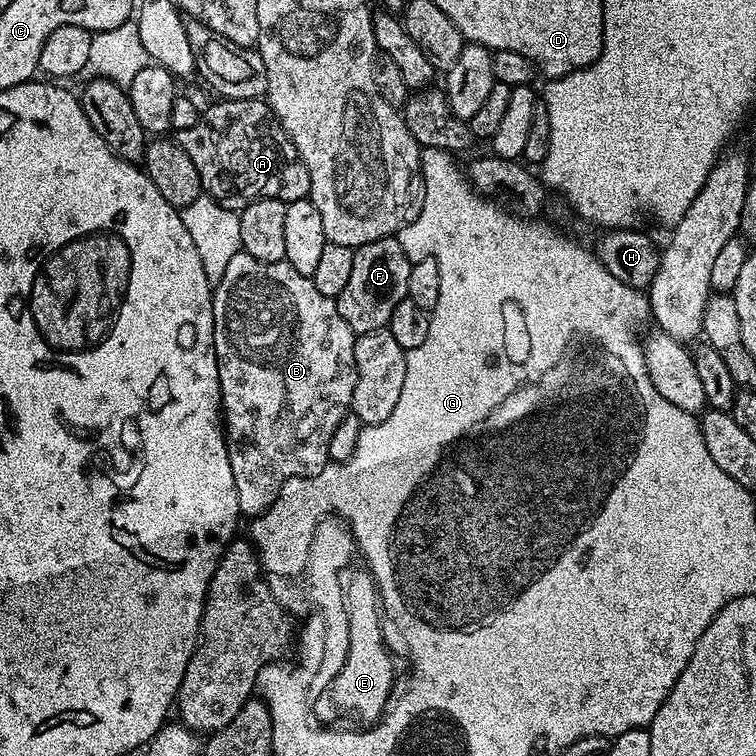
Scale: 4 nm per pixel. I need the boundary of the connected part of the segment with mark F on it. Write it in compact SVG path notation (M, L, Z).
M396 236L366 242L353 251L352 257L354 270L350 270L350 279L346 282L342 294L335 297L338 313L356 334L387 329L390 314L394 314L394 306L408 299L408 283L413 261L406 258Z

